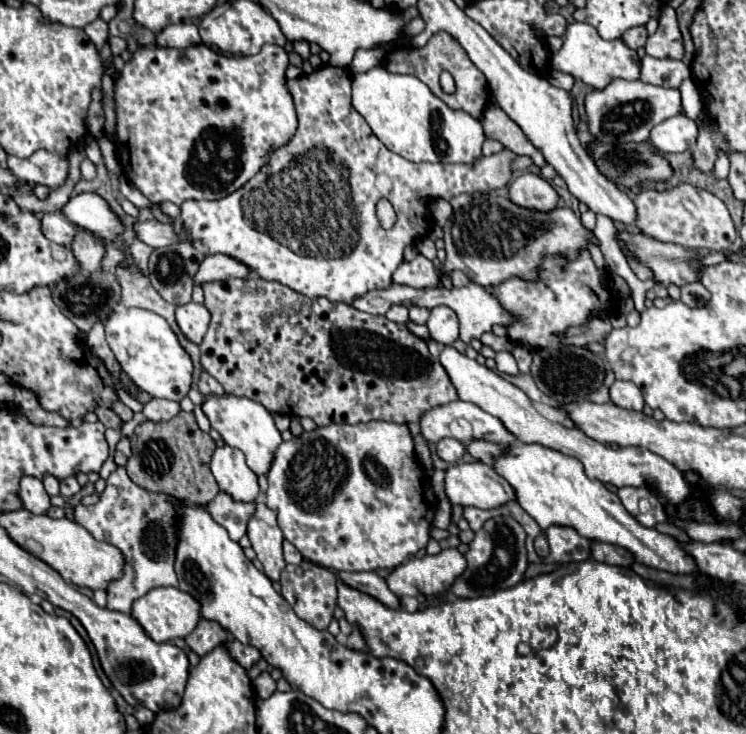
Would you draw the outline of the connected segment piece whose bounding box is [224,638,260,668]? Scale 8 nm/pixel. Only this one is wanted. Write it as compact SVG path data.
M228 638L224 644L228 646L232 658L244 668L252 668L260 660L260 652L254 646L244 646L242 642L238 642L234 638Z

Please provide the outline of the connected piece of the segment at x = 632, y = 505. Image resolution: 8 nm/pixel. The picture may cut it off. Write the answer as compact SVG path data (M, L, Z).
M626 486L618 490L618 496L622 500L622 504L626 506L626 510L644 526L654 528L656 524L666 524L672 518L666 514L662 502L658 496L654 496L648 488L640 486Z

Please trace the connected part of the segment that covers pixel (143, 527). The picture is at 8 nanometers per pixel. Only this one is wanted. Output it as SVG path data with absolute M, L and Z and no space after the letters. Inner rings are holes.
M116 468L110 478L106 480L106 488L100 494L100 502L92 504L92 506L84 506L78 504L74 508L74 520L84 526L96 540L114 544L116 548L122 550L124 560L126 560L126 568L122 578L114 580L108 586L108 608L122 612L122 614L130 614L132 612L132 604L134 600L142 598L144 594L148 594L152 588L160 588L160 586L174 586L178 588L178 578L174 572L174 544L176 544L176 510L172 508L172 502L176 502L172 496L166 494L152 494L146 492L144 488L138 488L128 476L124 468Z

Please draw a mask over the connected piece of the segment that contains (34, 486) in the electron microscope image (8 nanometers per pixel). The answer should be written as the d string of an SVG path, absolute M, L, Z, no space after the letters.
M22 476L18 496L20 496L24 508L30 510L32 514L46 514L46 510L50 508L50 496L42 488L42 480L40 478Z

